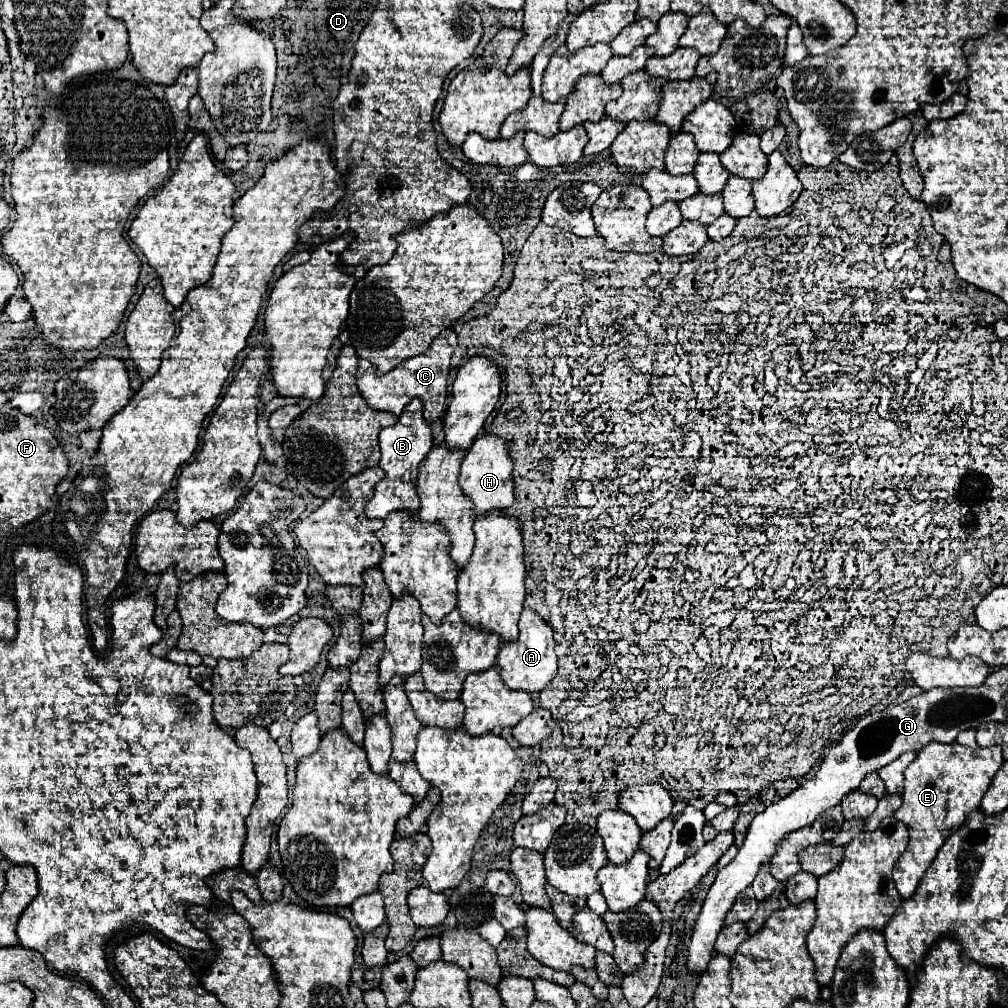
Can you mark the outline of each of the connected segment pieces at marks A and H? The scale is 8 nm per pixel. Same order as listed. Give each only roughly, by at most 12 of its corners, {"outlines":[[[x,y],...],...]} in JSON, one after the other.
{"outlines":[[[524,608],[516,642],[496,662],[512,690],[540,692],[556,676],[552,628]],[[482,430],[462,460],[474,512],[514,502],[508,442]]]}

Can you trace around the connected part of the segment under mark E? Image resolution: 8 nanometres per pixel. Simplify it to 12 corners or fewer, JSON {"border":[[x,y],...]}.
{"border":[[926,744],[894,812],[910,898],[944,840],[980,806],[1002,748]]}

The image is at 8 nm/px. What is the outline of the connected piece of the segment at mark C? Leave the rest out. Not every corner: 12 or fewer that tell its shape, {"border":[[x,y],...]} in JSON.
{"border":[[452,328],[430,348],[378,376],[358,364],[358,390],[374,408],[402,414],[424,402],[432,424],[444,414]]}

